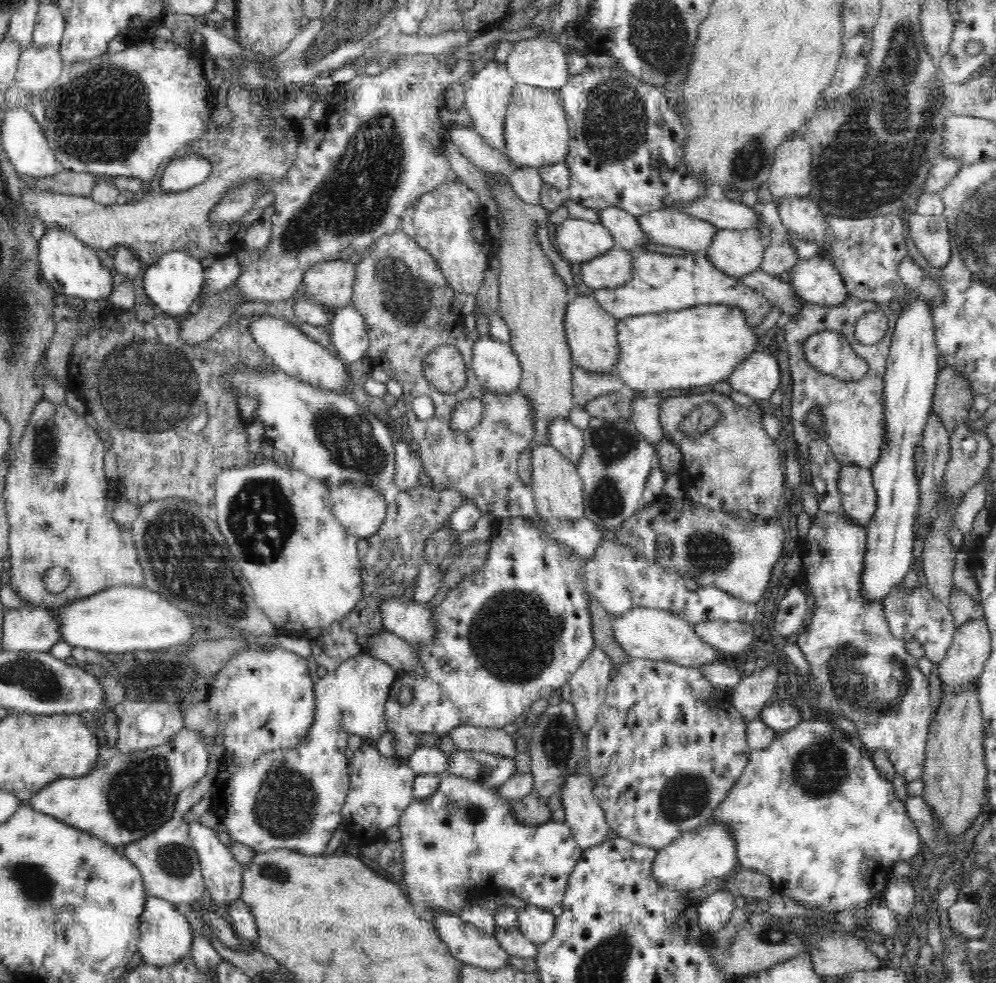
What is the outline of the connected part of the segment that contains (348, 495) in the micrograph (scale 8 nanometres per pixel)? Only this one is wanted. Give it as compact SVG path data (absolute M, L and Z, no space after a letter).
M344 483L330 488L332 510L342 527L365 539L379 531L389 498L368 484Z

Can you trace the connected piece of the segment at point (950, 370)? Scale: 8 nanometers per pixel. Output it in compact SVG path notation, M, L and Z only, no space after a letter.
M947 364L939 370L932 410L942 419L950 434L968 417L974 402L972 392L969 379L954 367Z

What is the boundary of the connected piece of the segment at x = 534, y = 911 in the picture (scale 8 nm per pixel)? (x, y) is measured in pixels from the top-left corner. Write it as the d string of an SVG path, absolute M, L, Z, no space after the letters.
M534 905L520 907L518 911L517 930L520 930L529 941L536 944L546 942L556 928L557 911L540 908Z

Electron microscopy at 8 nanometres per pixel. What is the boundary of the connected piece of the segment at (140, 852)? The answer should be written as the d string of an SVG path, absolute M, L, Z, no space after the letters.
M175 815L142 840L118 847L122 856L130 860L142 875L147 896L169 900L175 905L181 902L197 902L204 894L205 882L201 865L188 836L188 823Z

